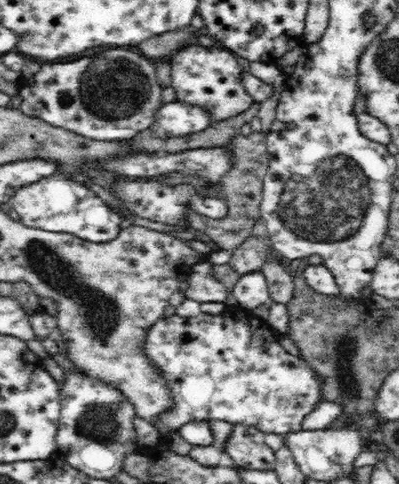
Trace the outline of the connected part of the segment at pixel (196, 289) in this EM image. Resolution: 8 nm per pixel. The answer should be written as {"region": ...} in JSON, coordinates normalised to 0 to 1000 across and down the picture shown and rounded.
{"region":[[[504,539],[504,545],[486,545],[476,554],[469,574],[471,593],[464,610],[496,626],[509,624],[564,624],[569,597],[534,564],[531,545],[521,539]]]}

